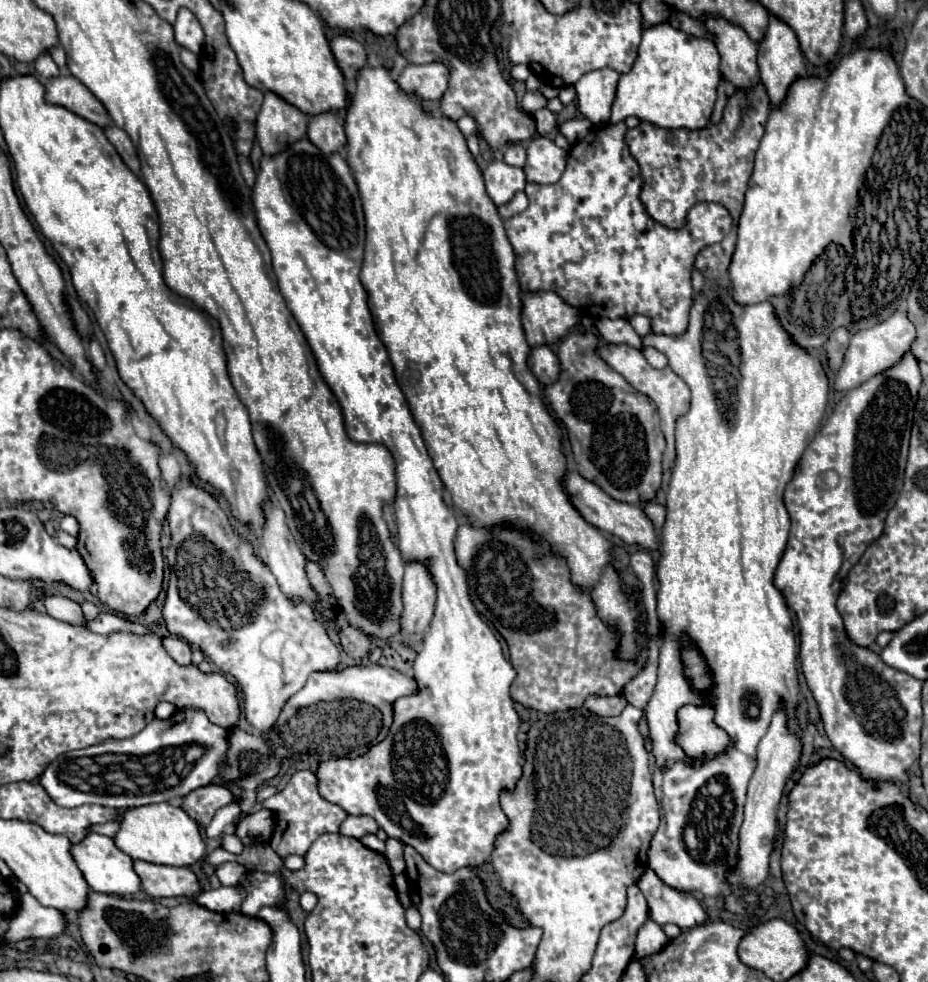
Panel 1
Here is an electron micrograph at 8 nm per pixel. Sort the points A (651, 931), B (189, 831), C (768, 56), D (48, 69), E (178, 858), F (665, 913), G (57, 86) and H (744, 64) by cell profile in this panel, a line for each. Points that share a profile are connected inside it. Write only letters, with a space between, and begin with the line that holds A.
A
B E
C
D
F
G
H

